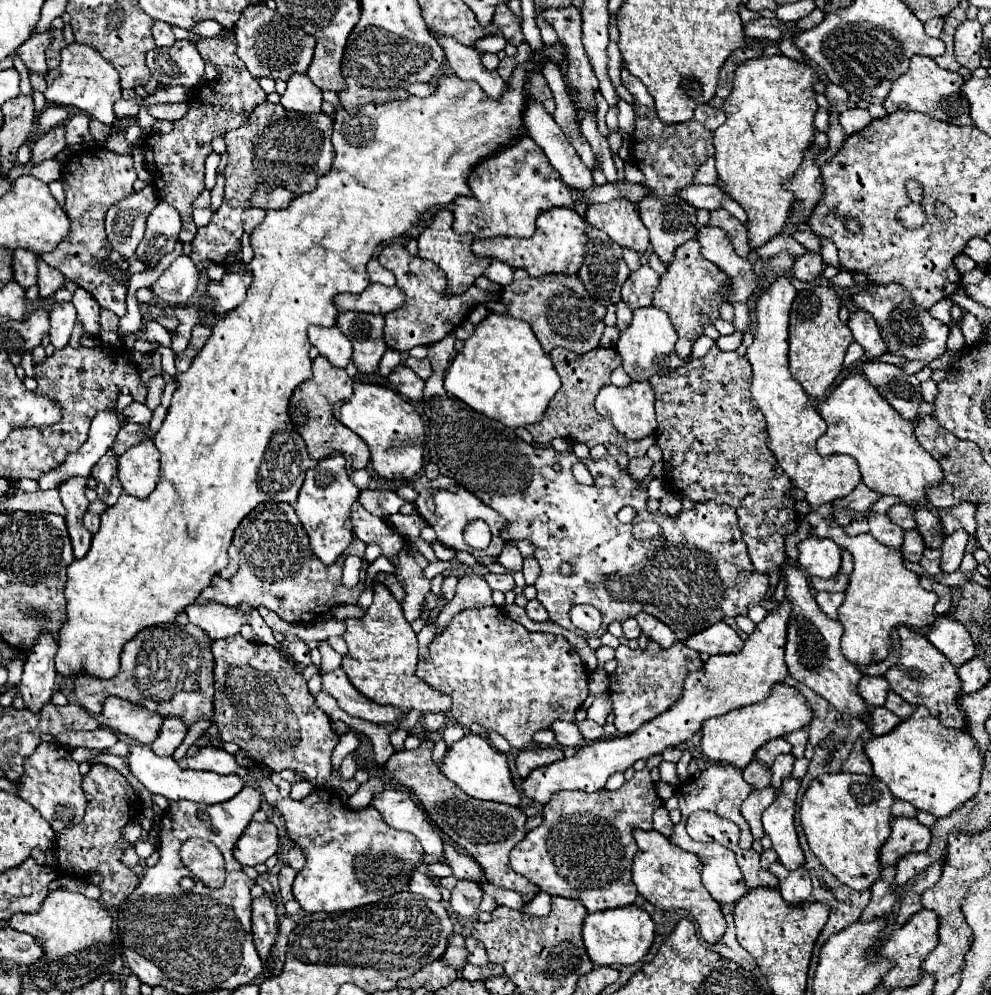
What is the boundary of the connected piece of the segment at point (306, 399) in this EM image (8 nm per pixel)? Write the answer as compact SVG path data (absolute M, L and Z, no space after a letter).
M318 356L312 362L312 372L314 372L314 376L310 380L302 382L294 390L292 400L290 400L290 418L292 418L294 428L298 430L302 440L306 442L308 454L314 460L324 460L332 452L342 452L342 454L348 454L352 458L354 470L366 468L370 462L368 446L352 430L344 428L344 424L340 424L332 416L332 404L352 396L352 378L346 374L346 370L332 368L332 364L328 364L328 358L324 358L324 356Z

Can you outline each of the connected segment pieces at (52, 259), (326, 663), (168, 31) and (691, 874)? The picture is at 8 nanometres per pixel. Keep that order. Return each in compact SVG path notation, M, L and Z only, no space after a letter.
M90 146L90 148L80 150L78 154L70 154L66 164L62 166L62 186L66 192L66 212L70 218L70 232L58 244L58 248L54 252L40 256L48 266L56 268L68 280L76 282L80 288L90 292L100 308L106 308L106 310L114 312L116 316L126 314L126 292L128 290L126 290L124 280L128 274L128 262L118 252L112 252L112 248L108 248L108 240L106 240L106 232L104 232L104 218L106 218L106 212L112 204L116 204L120 198L124 198L132 192L134 182L136 182L136 170L134 170L132 156L114 154L102 146Z
M324 640L324 642L320 642L320 654L322 654L322 662L320 662L320 672L330 672L330 670L334 670L334 668L338 668L340 666L340 662L342 662L342 656L340 654L336 654L332 648L330 648L330 644Z
M156 22L152 26L152 38L154 38L156 46L172 46L176 42L172 26L168 26L166 22Z
M636 830L634 832L638 854L634 856L632 864L632 882L638 888L638 894L644 896L650 904L654 904L660 910L688 910L694 920L700 924L700 934L708 944L718 942L726 932L726 920L722 916L720 906L712 900L712 896L706 892L706 888L700 882L700 860L692 852L684 852L668 842L660 832L650 830Z

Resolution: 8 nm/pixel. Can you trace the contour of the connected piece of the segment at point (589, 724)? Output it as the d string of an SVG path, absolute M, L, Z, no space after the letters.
M592 720L576 722L576 726L578 726L578 730L580 730L580 734L582 734L582 738L584 738L584 740L598 740L598 738L602 738L602 736L604 736L602 726L598 726L598 724L596 724L596 722L592 722Z

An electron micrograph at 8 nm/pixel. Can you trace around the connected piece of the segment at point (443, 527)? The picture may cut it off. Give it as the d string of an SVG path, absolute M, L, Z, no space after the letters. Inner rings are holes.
M422 474L420 478L416 478L416 480L412 482L412 486L420 492L420 496L416 498L416 508L418 508L420 516L436 530L438 542L442 542L444 546L454 548L454 550L466 550L466 552L473 554L478 560L483 556L491 556L492 558L499 556L502 551L502 546L504 546L504 540L500 540L500 530L502 530L502 526L508 524L508 520L506 520L504 516L500 516L498 512L494 512L492 508L488 508L482 500L478 500L476 496L472 496L464 486L456 484L456 480L446 478L446 476L438 476L436 480L428 480L428 478ZM476 518L486 520L488 526L490 526L490 530L492 530L492 542L490 542L490 546L481 551L470 548L470 546L464 542L464 538L462 538L464 526L466 526L468 522L476 520Z

